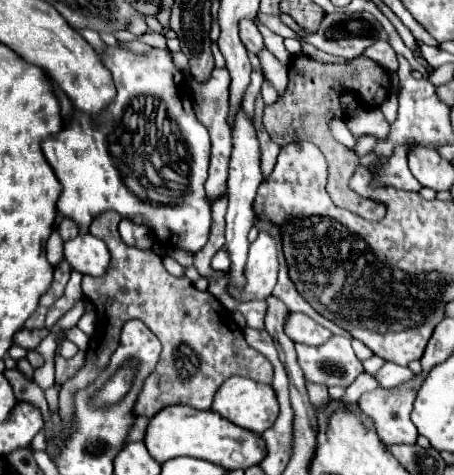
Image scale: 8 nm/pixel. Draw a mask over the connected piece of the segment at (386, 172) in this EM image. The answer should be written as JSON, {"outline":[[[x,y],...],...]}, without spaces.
{"outline":[[[407,142],[394,149],[392,157],[372,175],[372,187],[394,187],[404,191],[420,191],[420,183],[410,175],[408,169],[408,151],[415,142]]]}

